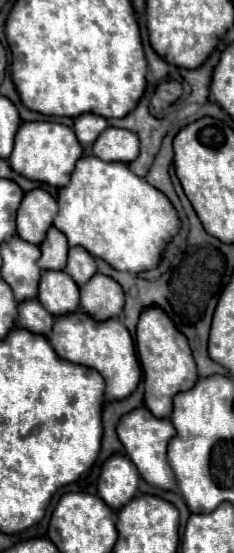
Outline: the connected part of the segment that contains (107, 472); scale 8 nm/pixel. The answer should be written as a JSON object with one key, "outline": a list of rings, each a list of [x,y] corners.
{"outline":[[[113,454],[105,460],[99,480],[97,480],[97,492],[101,496],[103,492],[103,502],[111,510],[119,510],[125,506],[135,494],[139,486],[139,472],[135,466],[131,466],[131,460],[121,454]]]}

